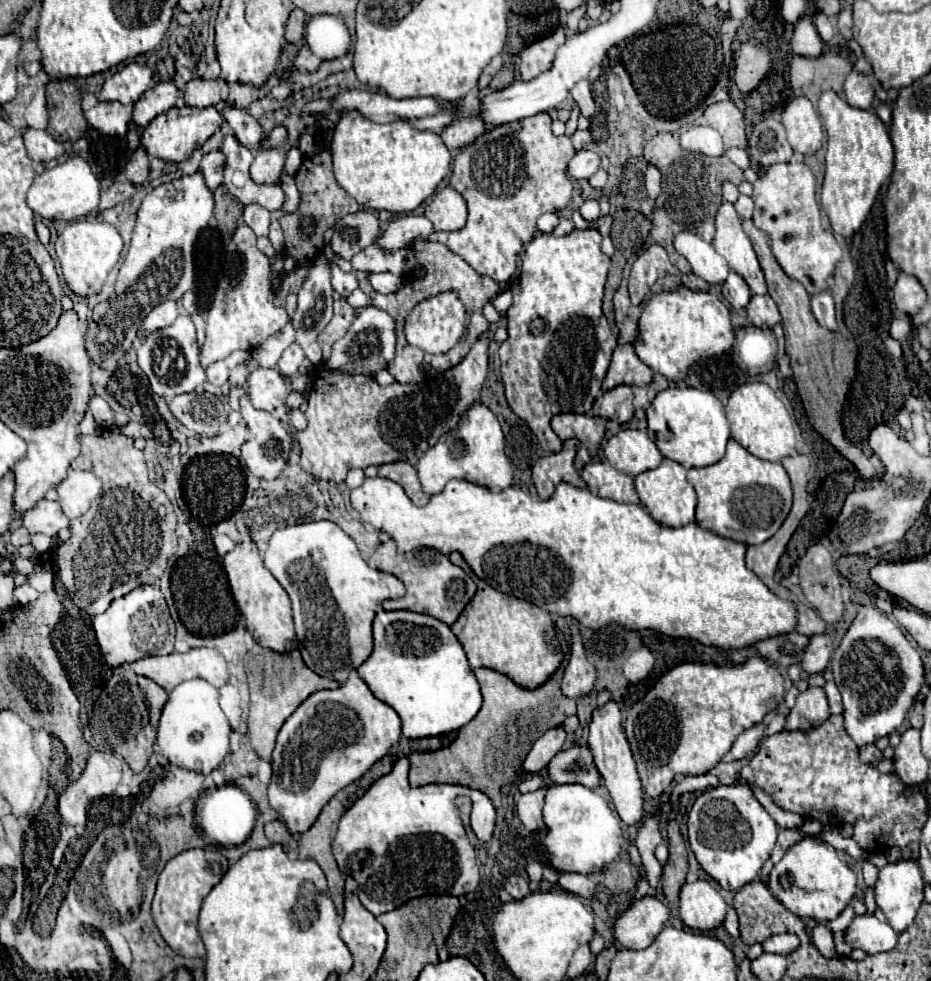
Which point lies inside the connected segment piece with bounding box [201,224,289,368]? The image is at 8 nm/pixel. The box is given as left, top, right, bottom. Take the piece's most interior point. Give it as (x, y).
(242, 316)

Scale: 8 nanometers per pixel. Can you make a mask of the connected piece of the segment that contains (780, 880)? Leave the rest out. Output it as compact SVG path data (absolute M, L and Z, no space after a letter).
M803 838L793 844L769 874L773 896L795 916L815 922L835 920L851 902L857 890L855 872L837 856L837 850L819 838Z

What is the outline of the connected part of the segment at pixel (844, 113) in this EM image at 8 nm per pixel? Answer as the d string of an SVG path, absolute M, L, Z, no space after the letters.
M827 90L827 92L821 94L821 98L819 98L819 114L823 118L823 124L827 128L825 132L829 136L827 156L825 156L827 158L827 172L825 172L819 200L821 224L823 224L823 228L827 232L833 232L835 240L841 246L841 260L835 264L833 274L825 280L825 290L819 290L819 292L829 292L833 296L833 286L835 286L837 276L843 278L843 282L849 286L849 290L854 282L857 267L848 249L849 239L861 228L861 224L869 216L871 206L873 206L873 202L875 202L875 198L879 194L879 188L881 188L883 180L887 180L891 176L891 172L893 172L893 144L891 144L891 138L887 134L885 124L879 120L879 116L873 110L853 108L839 94L835 94L833 90Z

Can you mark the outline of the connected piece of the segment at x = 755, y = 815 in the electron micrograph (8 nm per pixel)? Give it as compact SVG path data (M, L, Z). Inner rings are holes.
M717 786L705 790L688 813L687 830L697 862L723 890L739 890L751 882L777 840L775 820L747 786Z

